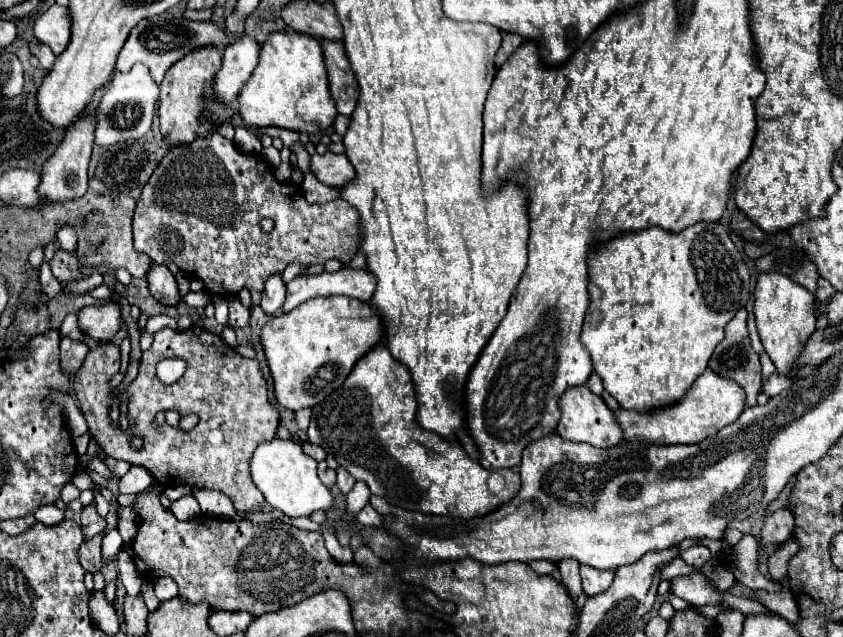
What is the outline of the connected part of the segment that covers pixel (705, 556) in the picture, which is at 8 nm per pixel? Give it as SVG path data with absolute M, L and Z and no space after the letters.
M693 546L680 553L680 557L688 564L693 565L697 570L712 558L711 552L706 546Z

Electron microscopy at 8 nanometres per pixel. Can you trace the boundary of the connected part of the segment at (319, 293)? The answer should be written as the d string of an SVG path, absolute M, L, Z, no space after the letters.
M341 267L335 273L319 273L311 277L295 277L287 285L287 299L283 311L291 311L297 305L327 295L347 295L361 301L371 301L377 279L367 269Z

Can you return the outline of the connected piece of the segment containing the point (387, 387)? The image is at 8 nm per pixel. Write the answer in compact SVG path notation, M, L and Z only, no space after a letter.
M377 345L373 351L369 351L351 375L345 379L345 383L331 393L329 401L321 401L313 407L311 423L307 429L309 443L321 445L329 455L337 459L337 463L347 469L357 481L365 481L373 495L387 499L387 503L405 507L405 509L417 509L423 513L435 513L435 515L449 515L449 517L483 517L501 505L509 503L517 491L519 491L519 473L505 469L505 487L501 493L491 493L487 487L487 479L493 471L483 469L477 461L473 461L457 441L443 439L441 435L433 431L425 431L417 425L417 401L415 401L415 387L409 375L409 369L399 363L387 347Z

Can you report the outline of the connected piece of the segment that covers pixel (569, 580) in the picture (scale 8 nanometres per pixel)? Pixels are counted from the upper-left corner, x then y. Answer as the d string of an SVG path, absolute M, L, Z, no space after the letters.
M563 559L563 563L557 565L561 571L561 583L565 583L567 591L577 599L581 595L581 577L579 577L579 563L575 559Z

